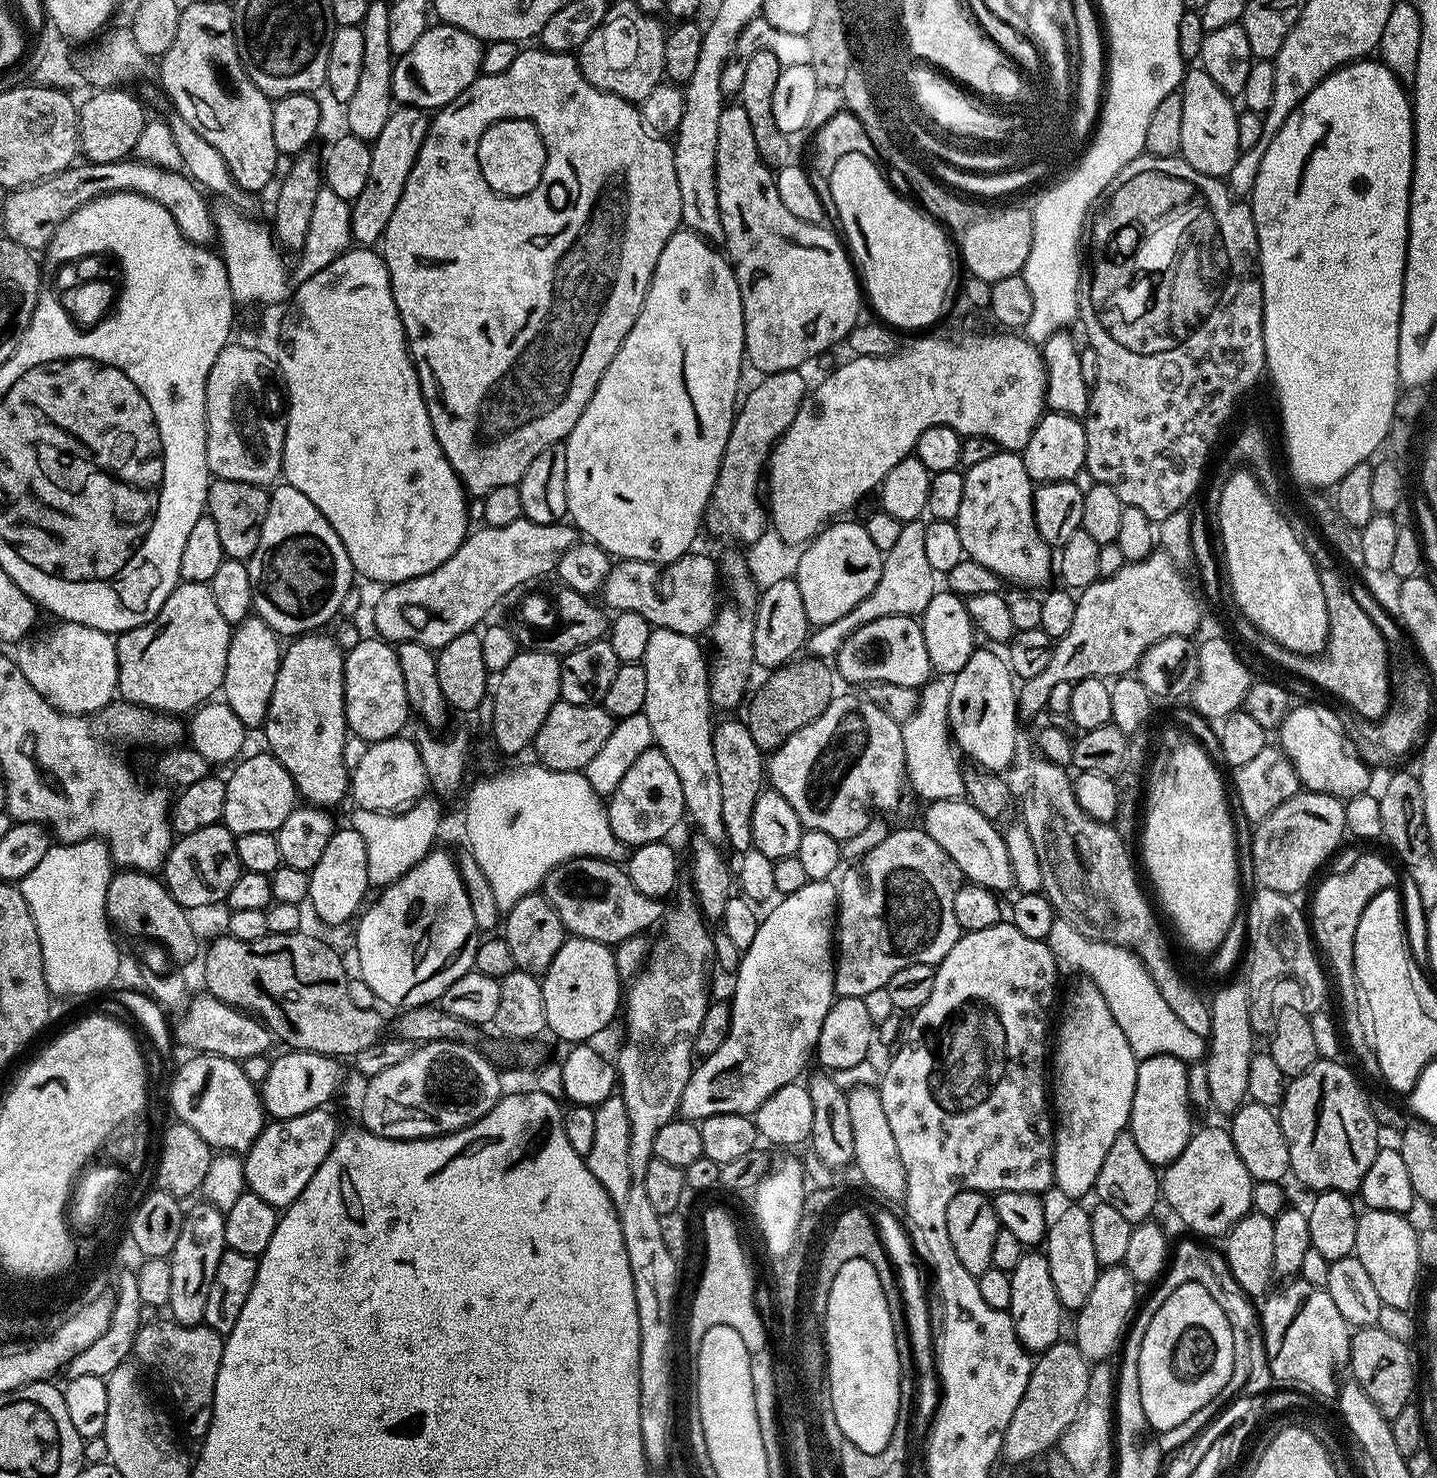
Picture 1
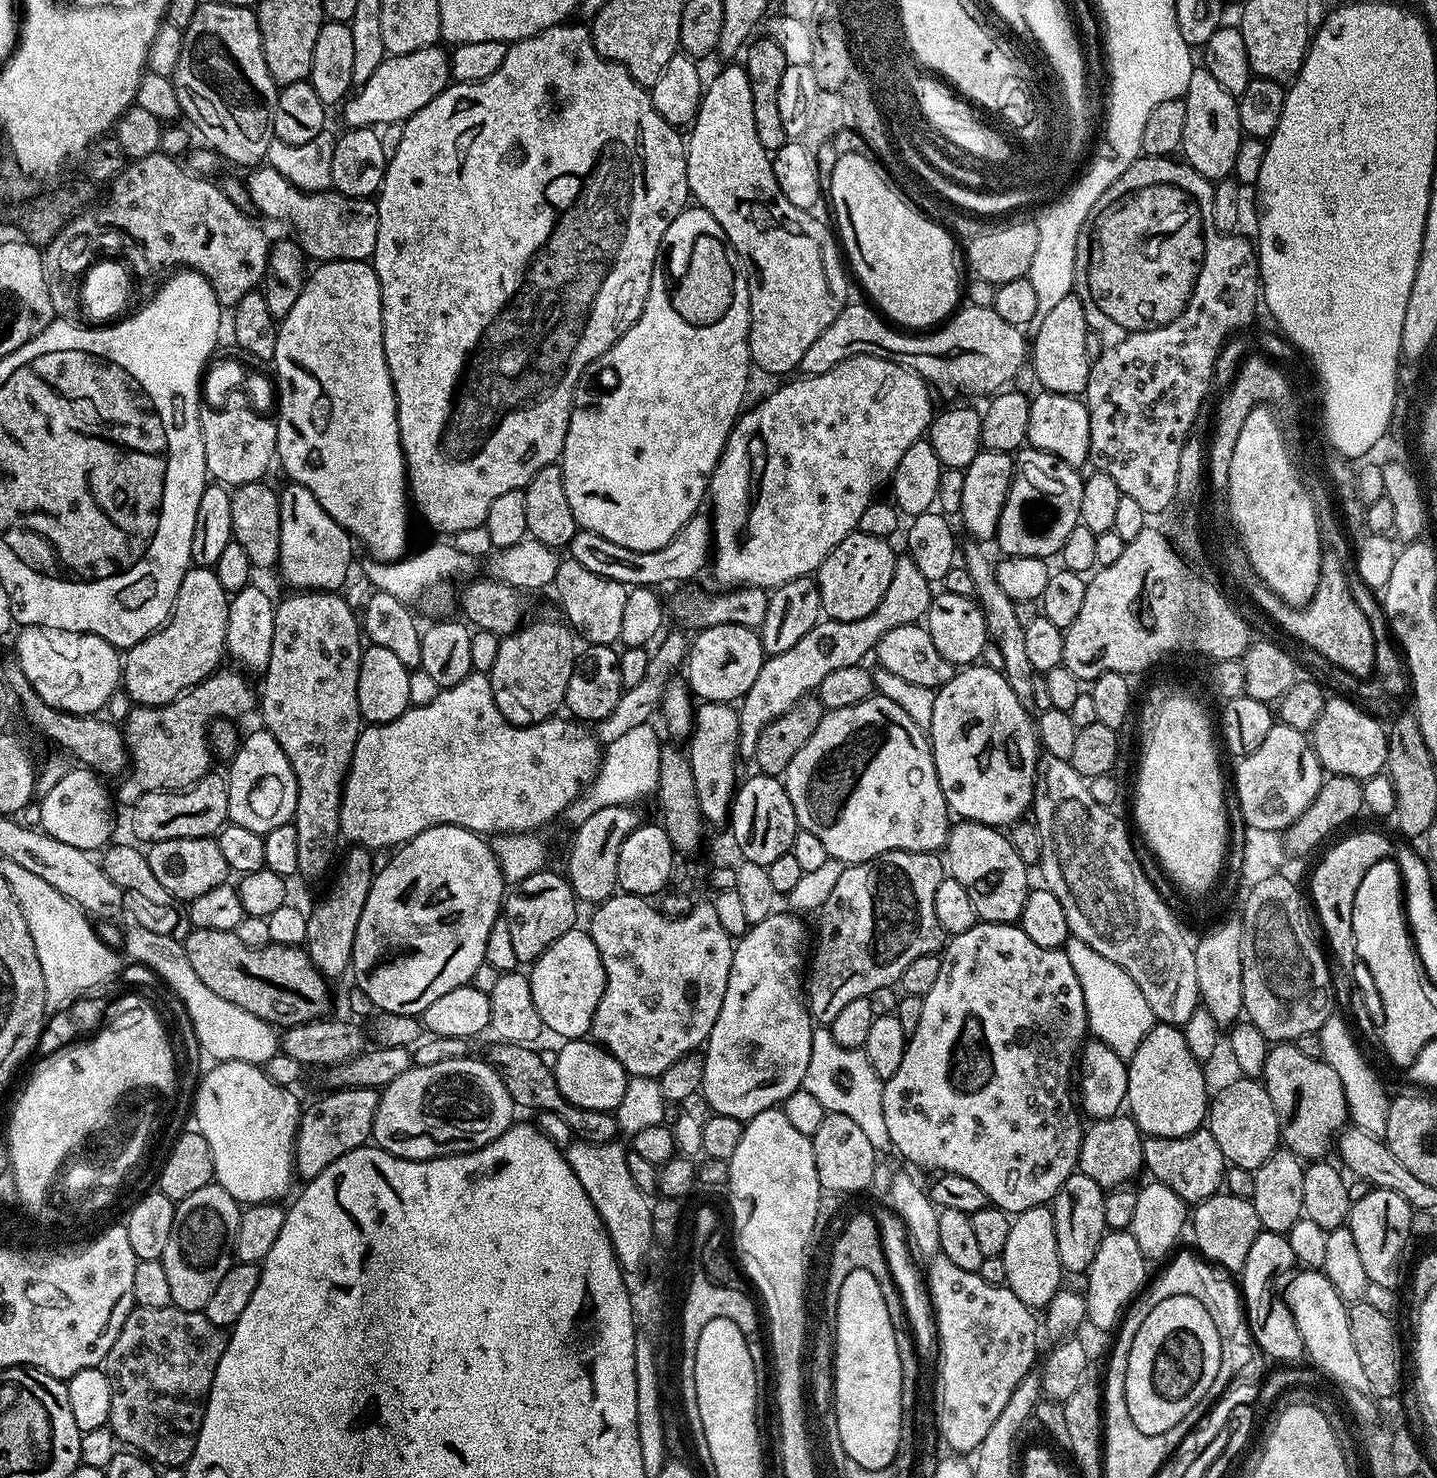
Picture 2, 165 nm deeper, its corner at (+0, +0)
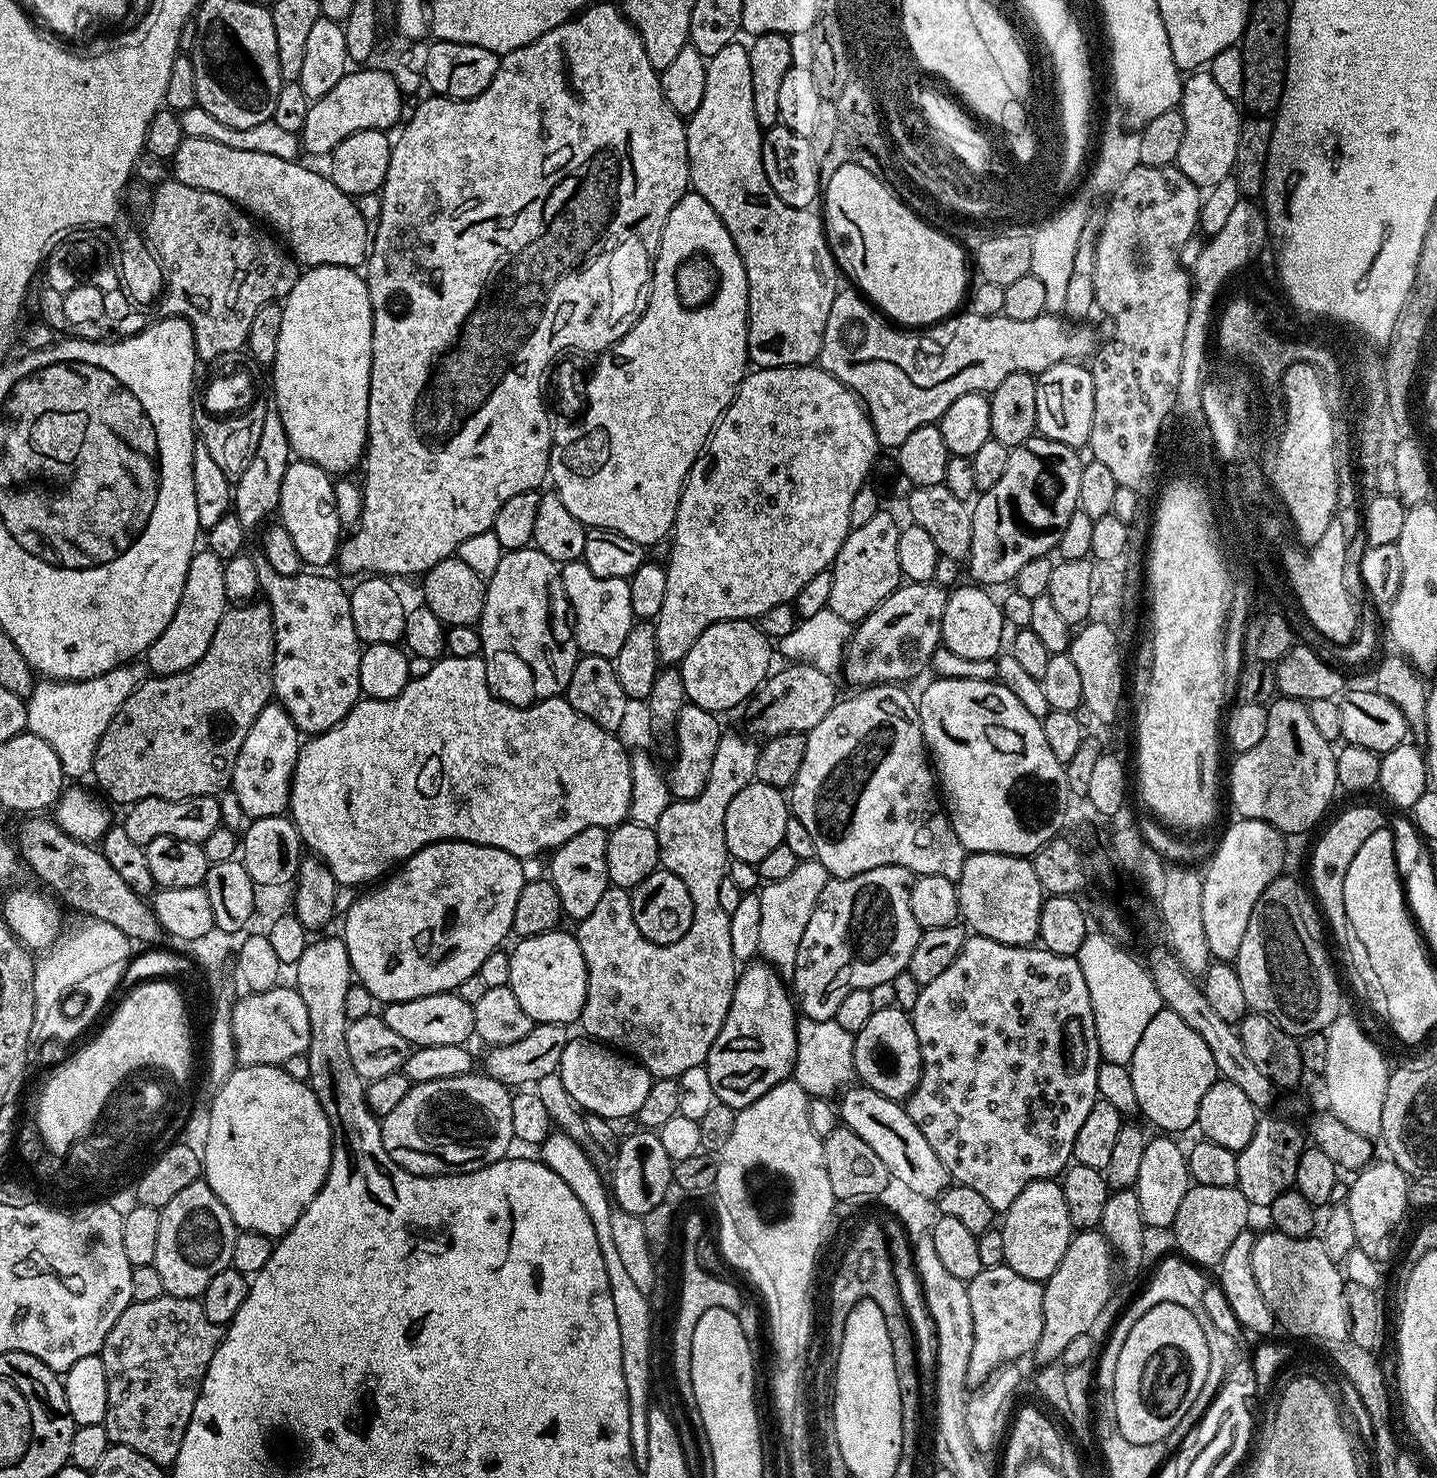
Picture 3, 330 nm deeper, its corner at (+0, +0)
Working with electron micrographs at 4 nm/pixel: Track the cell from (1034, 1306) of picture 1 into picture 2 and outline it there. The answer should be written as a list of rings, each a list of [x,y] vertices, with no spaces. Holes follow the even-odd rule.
[[[1048,1206],[1016,1212],[1003,1254],[1006,1286],[1033,1310],[1047,1309],[1056,1292],[1061,1291],[1062,1269],[1058,1258],[1058,1238],[1054,1234],[1054,1218]]]

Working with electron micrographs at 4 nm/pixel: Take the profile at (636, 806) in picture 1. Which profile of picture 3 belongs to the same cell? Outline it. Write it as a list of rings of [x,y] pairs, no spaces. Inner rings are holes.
[[[587,828],[574,834],[574,838],[570,838],[551,853],[552,861],[548,864],[547,875],[551,879],[554,890],[558,890],[564,916],[572,919],[572,922],[587,918],[594,911],[594,906],[598,906],[598,901],[609,891],[606,870],[608,834],[607,828]]]

